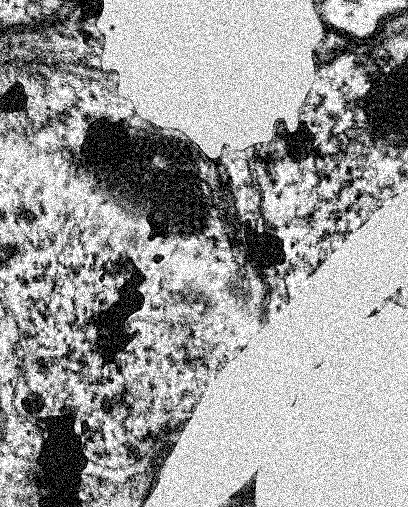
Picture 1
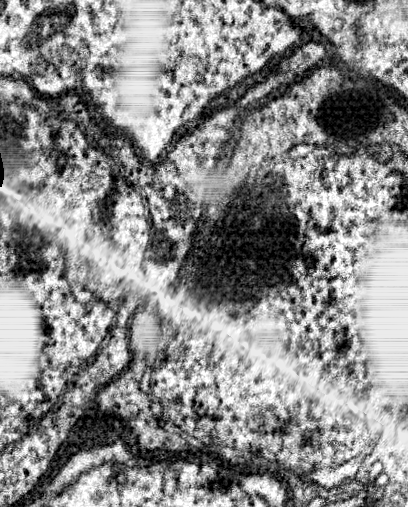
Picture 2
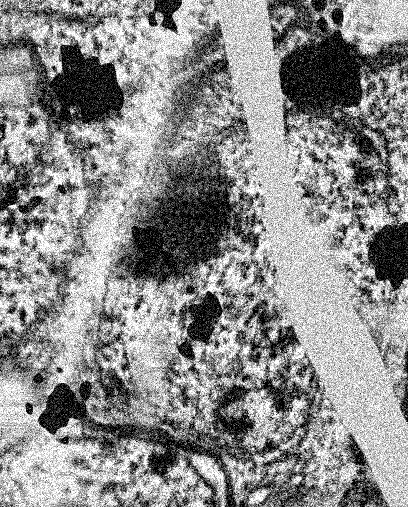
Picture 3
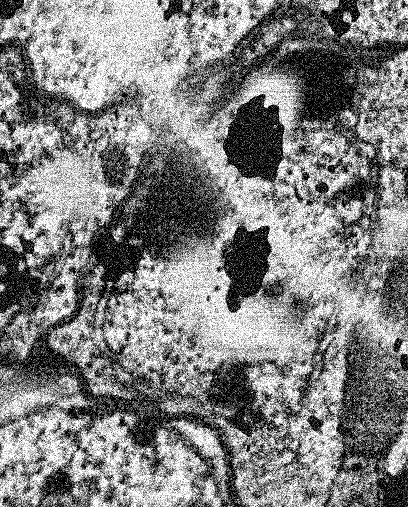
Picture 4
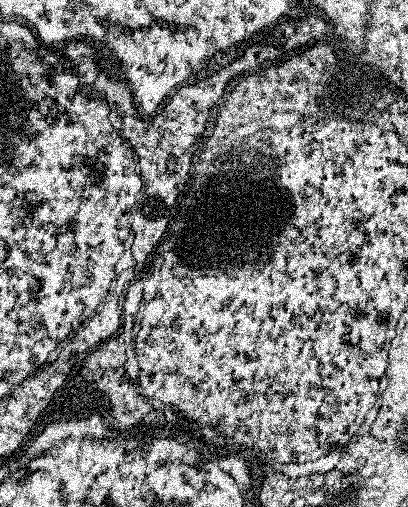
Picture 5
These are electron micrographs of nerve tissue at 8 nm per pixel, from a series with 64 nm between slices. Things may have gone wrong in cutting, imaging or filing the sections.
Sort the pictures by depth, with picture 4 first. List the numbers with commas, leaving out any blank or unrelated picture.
4, 3, 2, 5, 1

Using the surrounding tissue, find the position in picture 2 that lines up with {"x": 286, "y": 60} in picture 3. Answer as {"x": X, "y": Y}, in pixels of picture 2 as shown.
{"x": 318, "y": 100}

